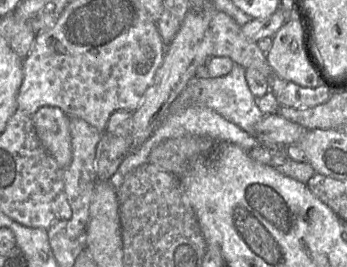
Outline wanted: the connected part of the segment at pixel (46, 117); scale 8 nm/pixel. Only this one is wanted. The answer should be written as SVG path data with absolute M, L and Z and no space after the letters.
M42 106L31 120L41 143L60 168L69 166L72 160L69 116L59 107Z

